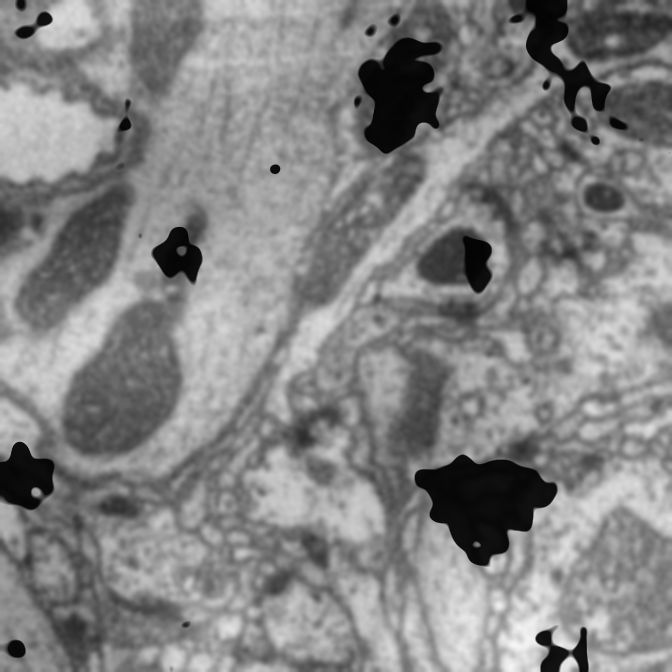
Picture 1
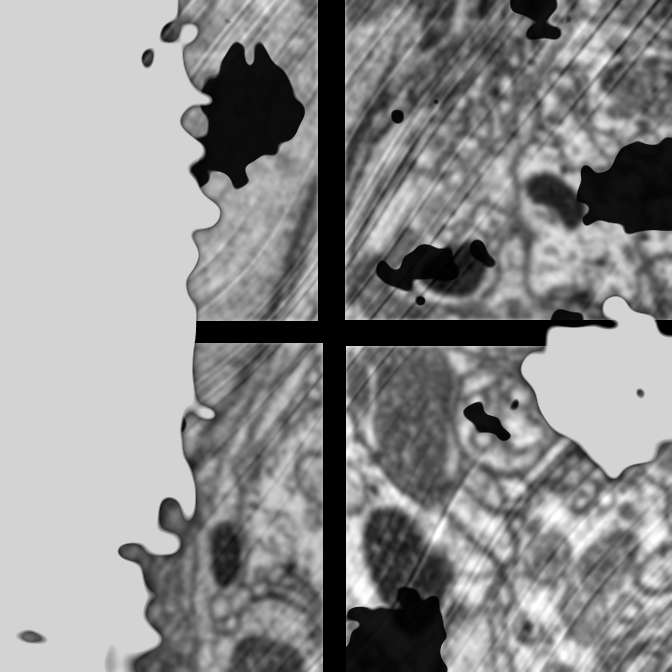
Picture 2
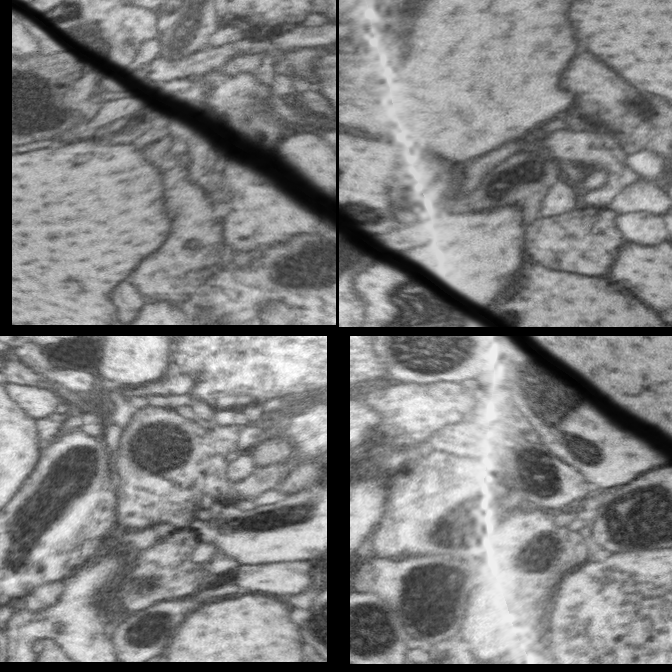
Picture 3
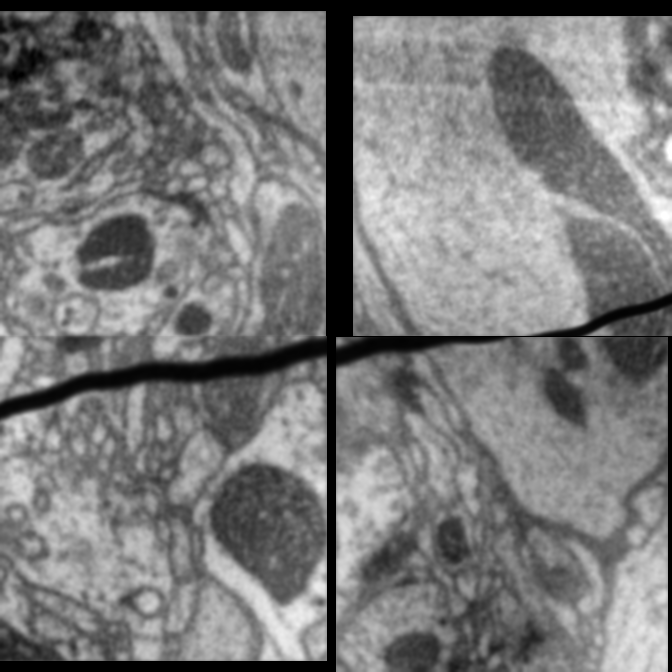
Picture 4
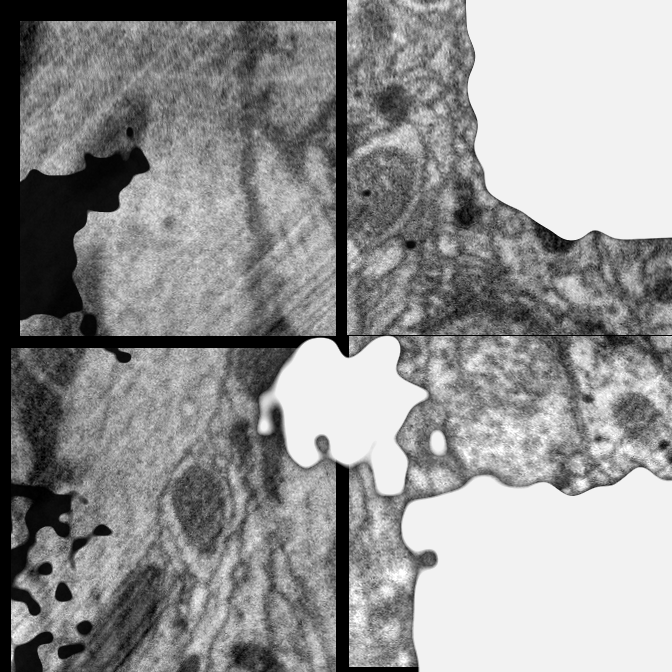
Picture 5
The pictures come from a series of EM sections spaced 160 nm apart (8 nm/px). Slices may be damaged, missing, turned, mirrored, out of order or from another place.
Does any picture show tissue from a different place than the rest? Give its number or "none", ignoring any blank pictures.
3

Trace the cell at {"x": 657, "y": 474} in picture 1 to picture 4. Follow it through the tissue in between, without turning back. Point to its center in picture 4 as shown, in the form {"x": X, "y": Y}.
{"x": 100, "y": 542}

